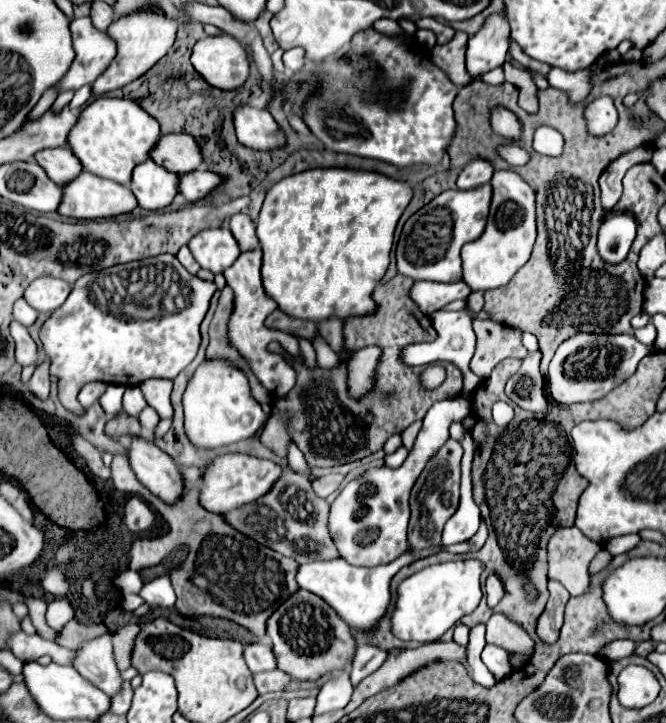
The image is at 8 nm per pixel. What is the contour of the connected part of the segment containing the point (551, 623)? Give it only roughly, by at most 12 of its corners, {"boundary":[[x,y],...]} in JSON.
{"boundary":[[548,581],[550,599],[538,619],[538,635],[552,643],[562,627],[568,591]]}

